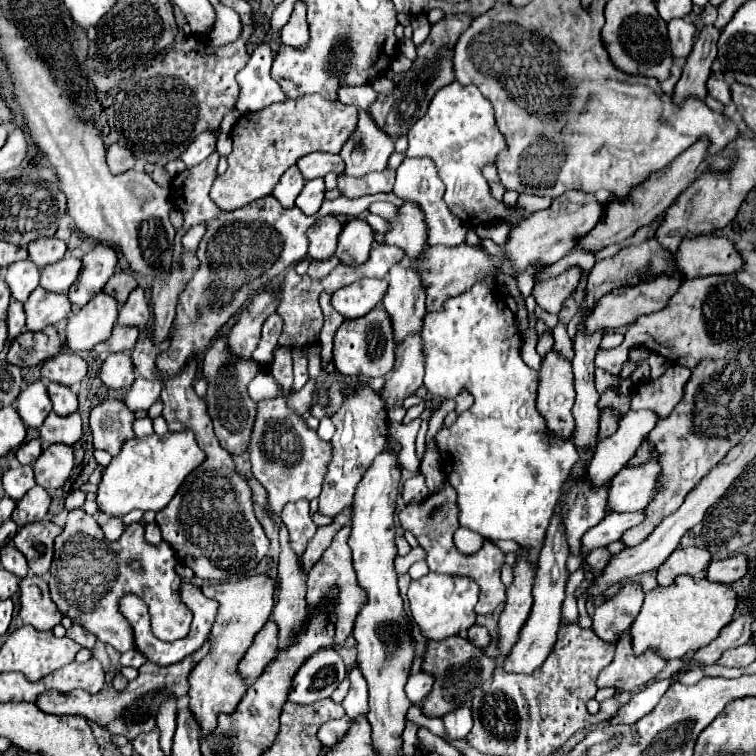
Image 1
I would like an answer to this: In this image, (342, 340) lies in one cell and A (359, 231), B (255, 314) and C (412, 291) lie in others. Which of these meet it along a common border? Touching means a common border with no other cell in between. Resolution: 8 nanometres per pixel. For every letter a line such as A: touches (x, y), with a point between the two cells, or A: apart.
A: apart
B: apart
C: touches (390, 324)

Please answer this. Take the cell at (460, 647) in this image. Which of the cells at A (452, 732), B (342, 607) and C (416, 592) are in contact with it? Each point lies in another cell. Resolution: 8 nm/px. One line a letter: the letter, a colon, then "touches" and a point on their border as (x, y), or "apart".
A: touches (455, 710)
B: apart
C: touches (443, 638)

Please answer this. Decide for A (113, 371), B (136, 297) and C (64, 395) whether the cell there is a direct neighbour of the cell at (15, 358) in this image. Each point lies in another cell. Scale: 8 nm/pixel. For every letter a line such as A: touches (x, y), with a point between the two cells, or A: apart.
A: apart
B: apart
C: apart

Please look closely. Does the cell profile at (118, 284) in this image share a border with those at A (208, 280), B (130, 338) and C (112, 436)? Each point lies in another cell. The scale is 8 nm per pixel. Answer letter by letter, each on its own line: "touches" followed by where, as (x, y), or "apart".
A: apart
B: apart
C: apart

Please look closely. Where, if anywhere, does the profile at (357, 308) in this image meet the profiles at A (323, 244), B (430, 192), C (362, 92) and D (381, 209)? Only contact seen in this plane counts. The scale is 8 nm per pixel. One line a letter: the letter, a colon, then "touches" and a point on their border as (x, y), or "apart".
A: apart
B: apart
C: apart
D: apart

